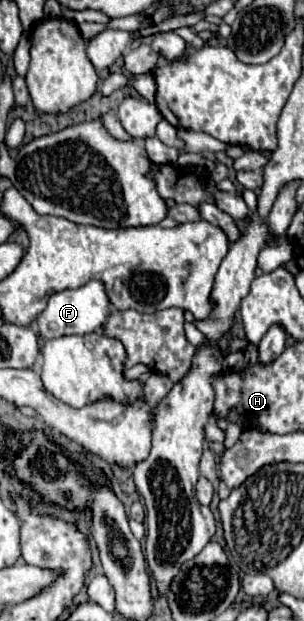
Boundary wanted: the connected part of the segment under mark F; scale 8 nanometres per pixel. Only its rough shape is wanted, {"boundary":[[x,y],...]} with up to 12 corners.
{"boundary":[[101,281],[53,293],[39,335],[93,333],[109,299]]}

